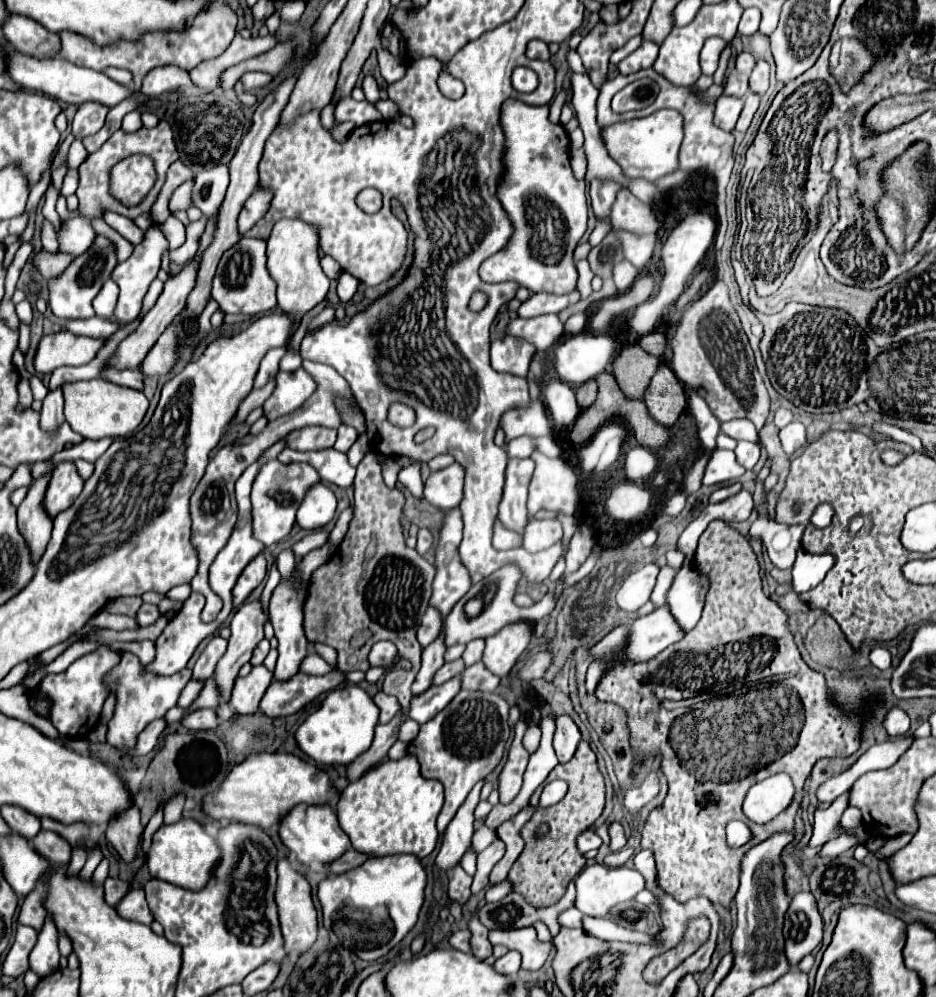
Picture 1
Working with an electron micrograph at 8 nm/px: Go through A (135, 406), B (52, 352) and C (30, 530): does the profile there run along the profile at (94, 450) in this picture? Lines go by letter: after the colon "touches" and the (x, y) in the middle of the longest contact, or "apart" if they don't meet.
A: touches (99, 438)
B: apart
C: touches (43, 472)

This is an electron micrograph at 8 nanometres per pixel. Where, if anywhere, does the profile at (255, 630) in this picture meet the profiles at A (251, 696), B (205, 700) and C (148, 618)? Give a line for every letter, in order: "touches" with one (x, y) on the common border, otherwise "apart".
A: touches (232, 689)
B: touches (216, 689)
C: apart

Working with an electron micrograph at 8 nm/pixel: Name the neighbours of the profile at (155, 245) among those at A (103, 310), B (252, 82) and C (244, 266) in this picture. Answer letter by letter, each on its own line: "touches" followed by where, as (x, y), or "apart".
A: touches (117, 295)
B: apart
C: apart

